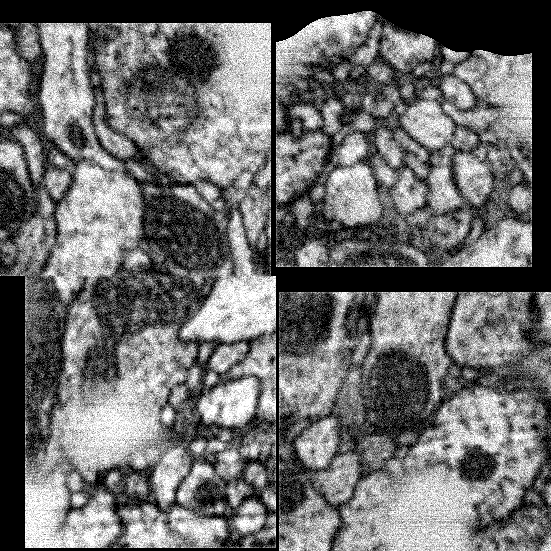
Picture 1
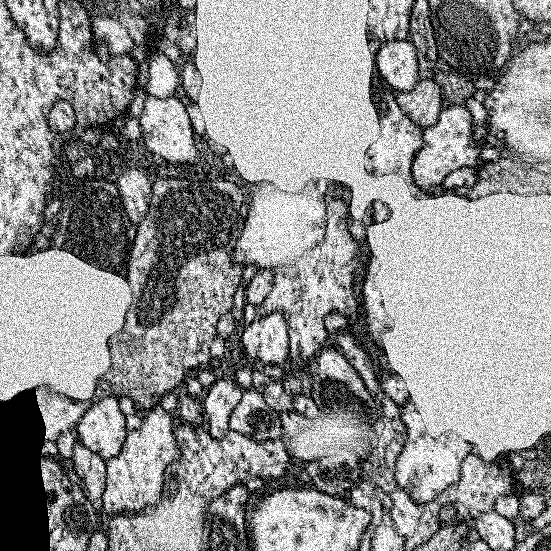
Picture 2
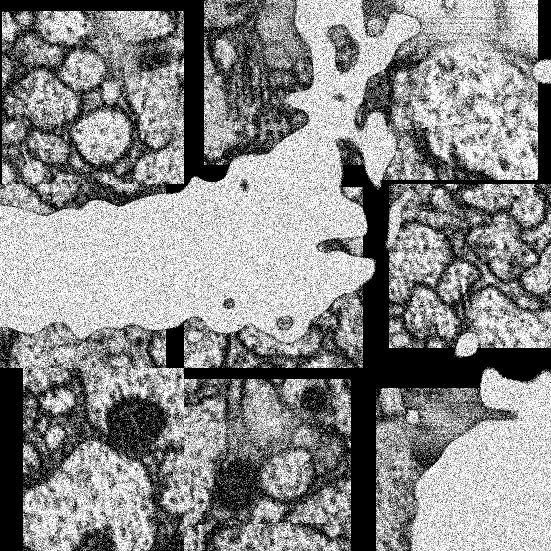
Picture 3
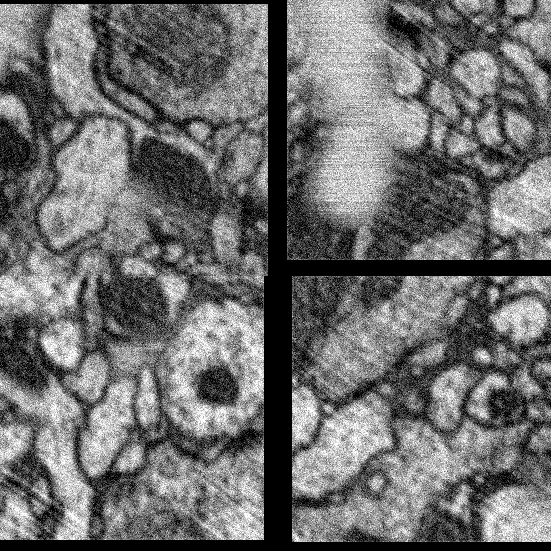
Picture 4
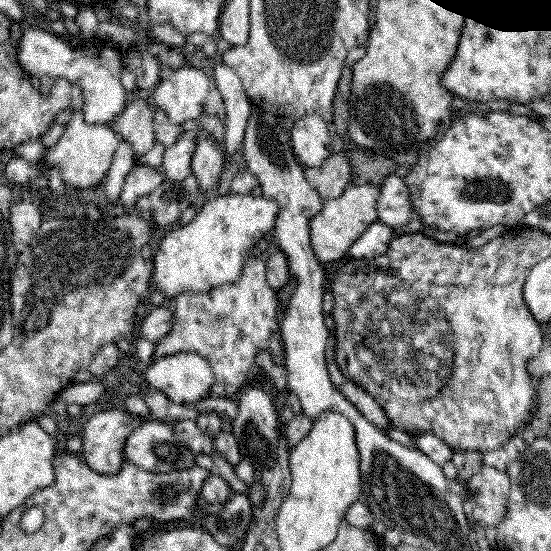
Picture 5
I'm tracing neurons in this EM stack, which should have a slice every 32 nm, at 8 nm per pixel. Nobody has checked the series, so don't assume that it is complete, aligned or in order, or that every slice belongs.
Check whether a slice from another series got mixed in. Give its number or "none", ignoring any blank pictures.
3

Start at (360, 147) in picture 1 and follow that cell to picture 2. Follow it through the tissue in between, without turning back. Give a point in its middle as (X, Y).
(164, 77)

